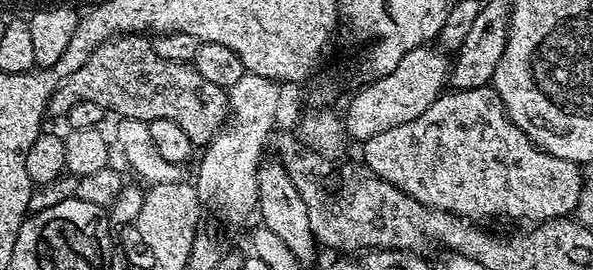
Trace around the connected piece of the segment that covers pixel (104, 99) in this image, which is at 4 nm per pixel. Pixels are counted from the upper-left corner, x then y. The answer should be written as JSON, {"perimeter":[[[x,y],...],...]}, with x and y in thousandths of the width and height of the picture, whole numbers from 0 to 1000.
{"perimeter":[[[207,126],[196,141],[184,141],[153,193],[147,237],[140,252],[120,267],[96,315],[93,341],[79,381],[79,411],[89,437],[108,441],[126,400],[126,385],[152,378],[167,385],[185,426],[197,422],[206,441],[241,448],[255,444],[295,444],[309,489],[315,489],[315,519],[325,526],[327,544],[344,548],[373,493],[373,467],[388,422],[386,356],[381,322],[369,311],[356,311],[356,296],[336,281],[336,267],[320,233],[297,230],[295,222],[275,222],[268,193],[261,193],[256,152],[236,126]]]}

